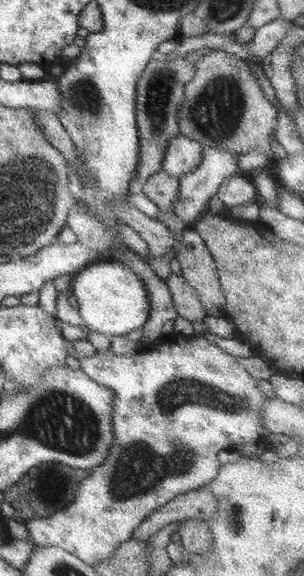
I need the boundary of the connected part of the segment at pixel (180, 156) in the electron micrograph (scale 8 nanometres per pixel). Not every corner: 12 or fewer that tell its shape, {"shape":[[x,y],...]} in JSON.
{"shape":[[169,141],[162,170],[180,179],[200,167],[203,146]]}

